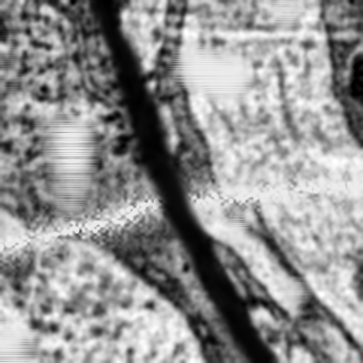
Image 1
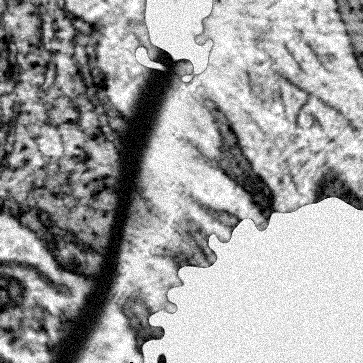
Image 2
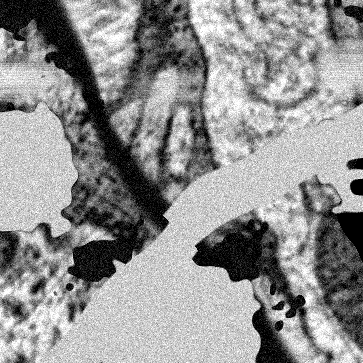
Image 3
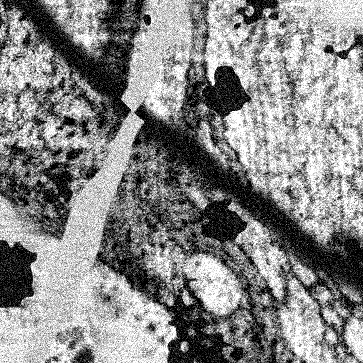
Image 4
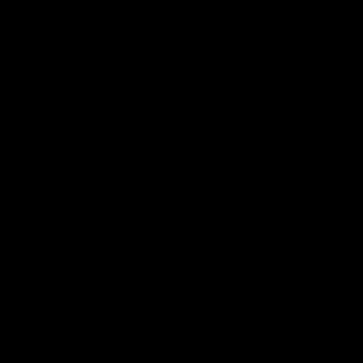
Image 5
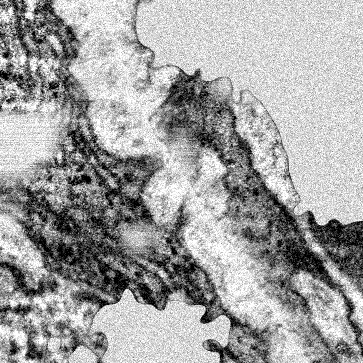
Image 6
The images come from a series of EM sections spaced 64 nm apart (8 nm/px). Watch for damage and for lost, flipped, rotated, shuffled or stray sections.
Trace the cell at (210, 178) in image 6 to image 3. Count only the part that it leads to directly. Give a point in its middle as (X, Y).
(180, 147)

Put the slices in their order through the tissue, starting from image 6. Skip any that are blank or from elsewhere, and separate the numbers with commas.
6, 3, 2, 4, 1

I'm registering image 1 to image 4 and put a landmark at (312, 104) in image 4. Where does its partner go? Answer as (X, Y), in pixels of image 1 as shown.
(281, 90)

